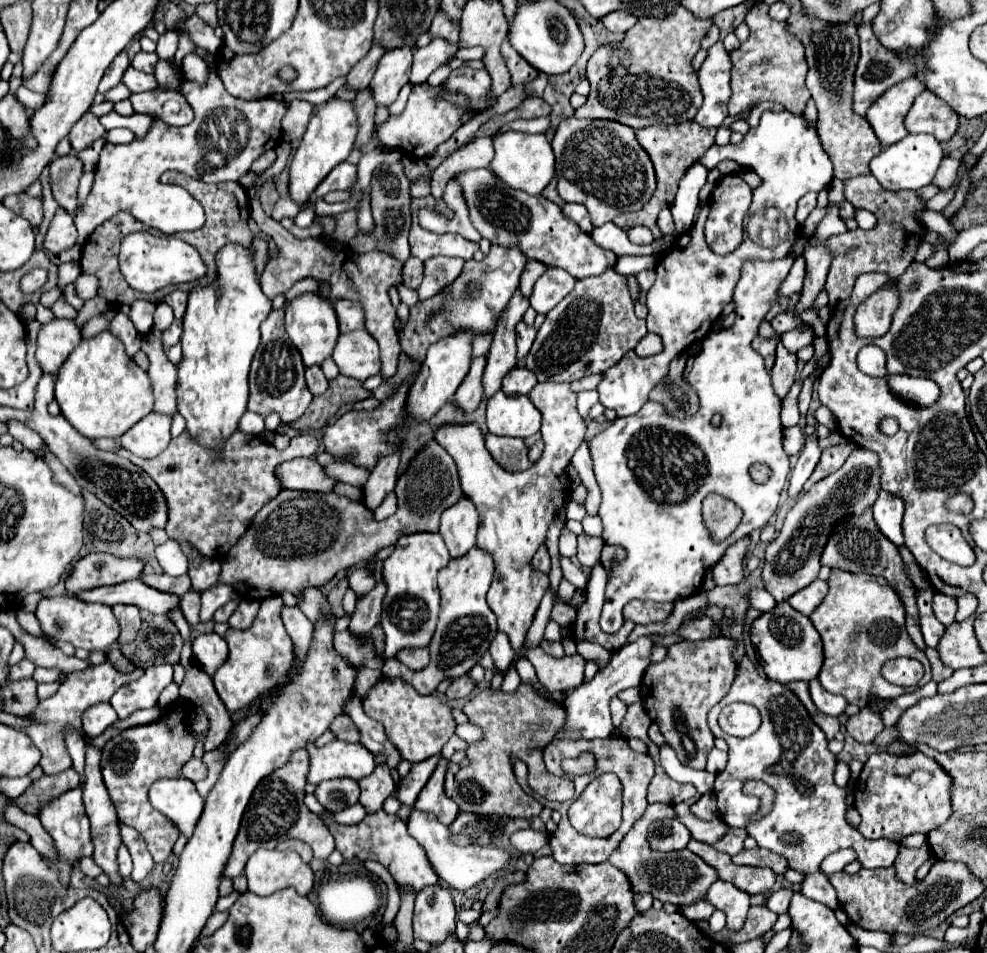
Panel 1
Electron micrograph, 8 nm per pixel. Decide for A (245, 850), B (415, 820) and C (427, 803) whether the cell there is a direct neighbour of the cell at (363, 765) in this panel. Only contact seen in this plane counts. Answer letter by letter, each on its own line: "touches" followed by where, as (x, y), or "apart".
A: touches (308, 765)
B: apart
C: apart

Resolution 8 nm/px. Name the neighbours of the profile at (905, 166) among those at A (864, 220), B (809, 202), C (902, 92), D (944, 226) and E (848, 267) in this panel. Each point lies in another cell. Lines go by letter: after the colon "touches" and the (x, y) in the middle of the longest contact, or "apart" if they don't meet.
A: apart
B: apart
C: touches (896, 142)
D: apart
E: touches (890, 190)

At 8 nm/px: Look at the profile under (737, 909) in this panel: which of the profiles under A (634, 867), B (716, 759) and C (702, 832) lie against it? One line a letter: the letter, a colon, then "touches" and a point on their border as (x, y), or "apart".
A: touches (709, 887)
B: apart
C: apart

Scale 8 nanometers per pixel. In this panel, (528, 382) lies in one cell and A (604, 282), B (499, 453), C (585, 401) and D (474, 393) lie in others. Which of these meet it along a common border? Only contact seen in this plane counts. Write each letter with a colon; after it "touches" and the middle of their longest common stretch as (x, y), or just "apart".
A: touches (531, 370)
B: apart
C: apart
D: apart

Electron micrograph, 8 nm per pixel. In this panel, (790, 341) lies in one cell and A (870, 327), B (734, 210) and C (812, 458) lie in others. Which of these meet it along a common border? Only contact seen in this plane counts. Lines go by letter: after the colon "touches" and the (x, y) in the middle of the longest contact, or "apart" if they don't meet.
A: apart
B: apart
C: apart

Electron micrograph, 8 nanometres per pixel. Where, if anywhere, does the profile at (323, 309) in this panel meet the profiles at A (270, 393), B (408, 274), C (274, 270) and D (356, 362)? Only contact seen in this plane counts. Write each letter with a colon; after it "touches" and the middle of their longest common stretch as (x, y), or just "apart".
A: touches (291, 339)
B: apart
C: touches (324, 298)
D: touches (334, 344)

